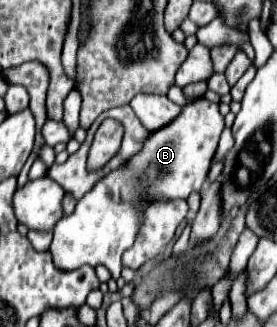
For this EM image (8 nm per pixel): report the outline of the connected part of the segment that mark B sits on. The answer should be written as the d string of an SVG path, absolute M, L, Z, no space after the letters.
M199 98L183 106L183 112L169 128L161 128L149 136L139 156L133 156L125 166L97 182L95 188L77 202L75 212L55 224L53 242L49 246L55 268L69 272L83 264L93 268L101 264L119 280L121 254L135 242L143 200L173 200L199 192L207 180L223 128L225 118L219 114L217 104Z

